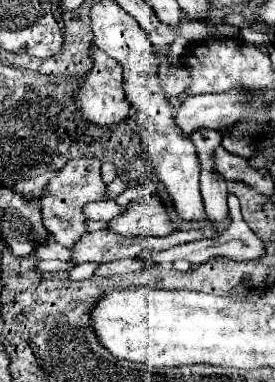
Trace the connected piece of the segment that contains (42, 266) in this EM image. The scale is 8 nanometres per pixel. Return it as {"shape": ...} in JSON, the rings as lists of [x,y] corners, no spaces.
{"shape":[[[40,260],[37,263],[37,270],[39,272],[55,272],[55,271],[69,271],[76,266],[73,262],[61,262],[58,260]]]}

